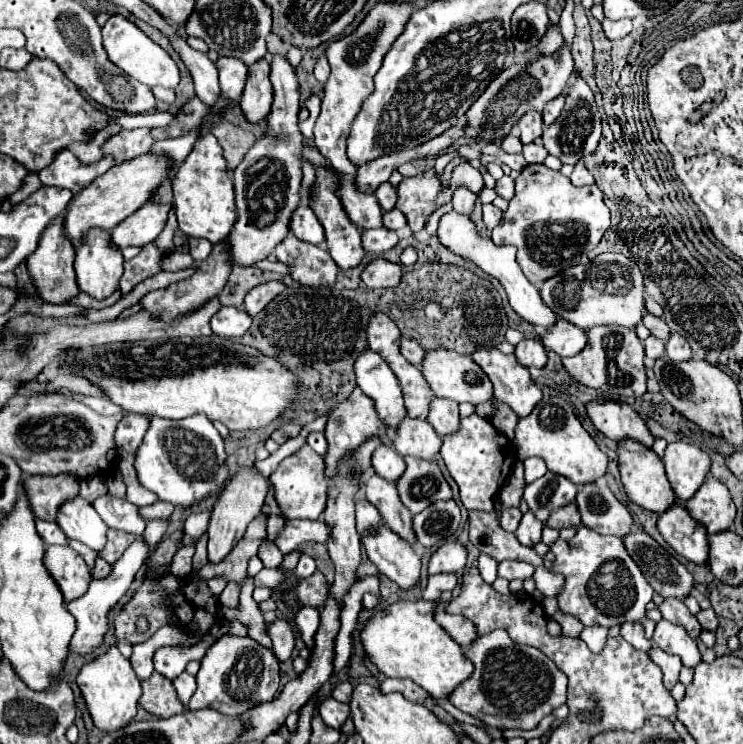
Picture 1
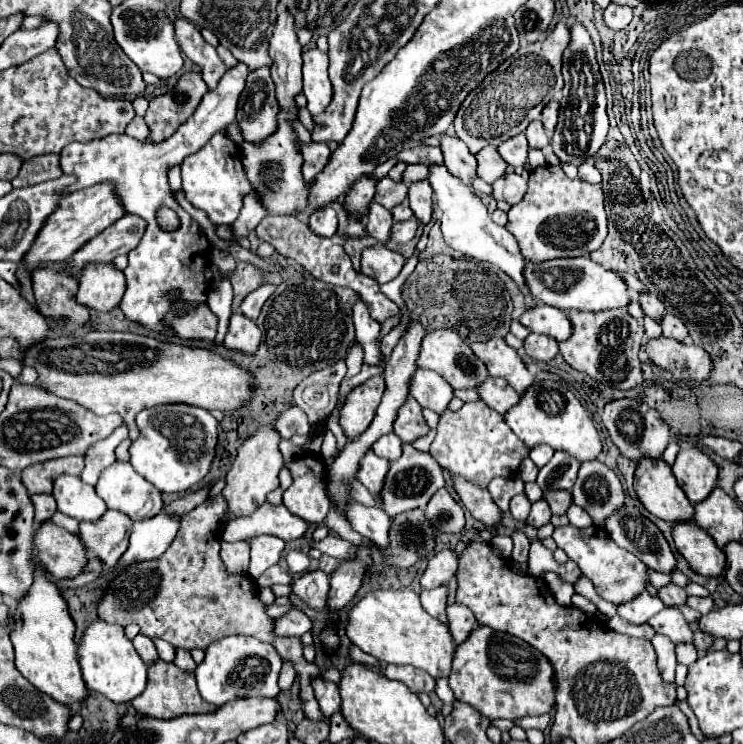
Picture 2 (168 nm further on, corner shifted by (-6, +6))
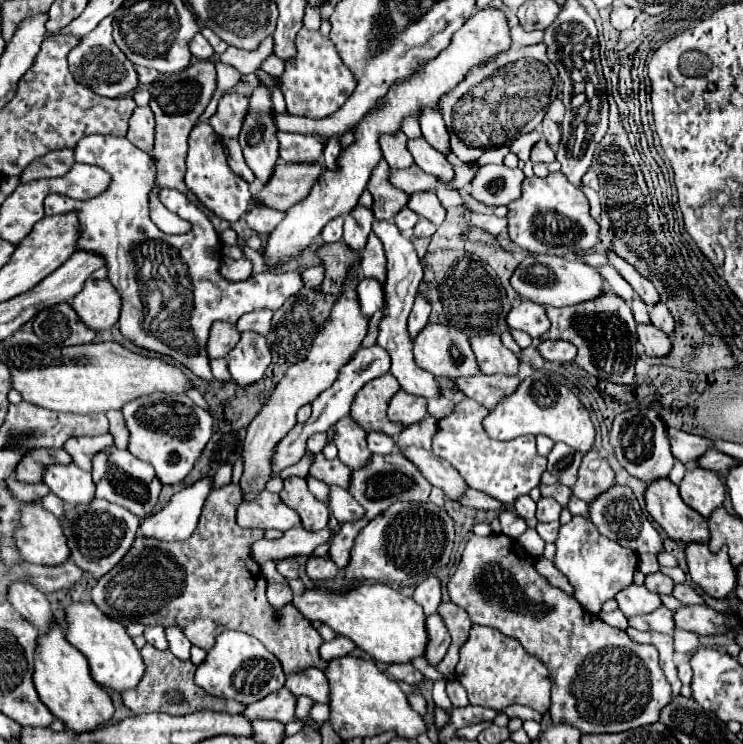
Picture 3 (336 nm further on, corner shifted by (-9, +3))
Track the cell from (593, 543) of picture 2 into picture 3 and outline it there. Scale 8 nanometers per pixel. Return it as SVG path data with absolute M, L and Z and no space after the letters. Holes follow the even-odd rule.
M573 517L567 525L559 529L559 537L555 541L557 555L555 555L555 567L563 571L563 575L569 579L569 583L575 589L575 599L579 605L591 613L599 613L601 605L609 599L613 599L619 591L629 587L633 583L633 573L637 571L639 557L635 551L621 547L613 539L601 535L595 525L583 517Z

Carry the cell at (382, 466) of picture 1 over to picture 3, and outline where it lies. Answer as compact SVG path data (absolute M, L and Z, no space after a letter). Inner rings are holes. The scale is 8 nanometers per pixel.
M369 433L367 435L367 445L377 455L389 455L389 453L393 453L397 449L395 439L389 437L389 435L385 435L385 433Z

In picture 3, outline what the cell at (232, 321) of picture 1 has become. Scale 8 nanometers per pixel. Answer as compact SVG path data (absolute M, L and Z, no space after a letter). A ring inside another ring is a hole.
M243 331L239 343L229 351L229 373L239 385L259 381L269 363L271 353L267 341L255 331Z

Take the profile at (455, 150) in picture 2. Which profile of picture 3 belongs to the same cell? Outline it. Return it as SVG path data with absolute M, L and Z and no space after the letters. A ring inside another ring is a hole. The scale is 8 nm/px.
M423 111L423 115L419 117L419 125L421 125L423 137L427 139L427 143L431 143L443 155L451 153L449 133L447 133L445 121L439 111Z

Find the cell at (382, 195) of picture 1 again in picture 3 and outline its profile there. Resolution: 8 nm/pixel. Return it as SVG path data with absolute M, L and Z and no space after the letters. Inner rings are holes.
M383 161L379 167L375 167L371 175L371 183L367 183L369 193L373 195L373 215L375 219L393 219L409 201L409 195L405 191L399 191L389 181L389 163Z

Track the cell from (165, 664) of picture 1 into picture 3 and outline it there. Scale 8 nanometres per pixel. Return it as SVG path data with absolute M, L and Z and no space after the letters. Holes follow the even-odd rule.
M147 627L145 629L145 639L147 639L149 645L153 645L153 647L157 647L161 651L165 651L169 647L169 643L165 639L165 629L163 627Z

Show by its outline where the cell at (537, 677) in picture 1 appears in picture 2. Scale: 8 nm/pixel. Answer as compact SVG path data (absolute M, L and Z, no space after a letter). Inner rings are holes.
M478 626L456 646L450 672L450 688L454 696L480 710L490 720L518 716L538 716L554 708L554 670L536 648L524 640Z

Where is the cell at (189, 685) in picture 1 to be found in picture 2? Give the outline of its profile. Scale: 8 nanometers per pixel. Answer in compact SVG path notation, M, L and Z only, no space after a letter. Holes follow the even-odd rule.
M176 648L174 664L176 664L178 668L182 668L182 670L194 670L194 668L196 668L196 664L194 664L194 660L192 660L190 652L188 652L188 650L184 650L184 648Z

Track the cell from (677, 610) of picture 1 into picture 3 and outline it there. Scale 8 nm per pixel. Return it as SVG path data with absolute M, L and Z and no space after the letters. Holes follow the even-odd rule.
M651 573L645 579L645 587L653 593L659 593L659 595L671 595L675 589L675 583L671 577L667 577L663 573Z

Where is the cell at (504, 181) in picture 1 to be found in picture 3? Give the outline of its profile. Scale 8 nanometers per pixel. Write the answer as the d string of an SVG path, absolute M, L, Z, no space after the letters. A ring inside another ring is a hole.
M505 165L479 167L473 179L471 197L491 207L509 205L521 197L523 179L525 175L521 169L509 169Z

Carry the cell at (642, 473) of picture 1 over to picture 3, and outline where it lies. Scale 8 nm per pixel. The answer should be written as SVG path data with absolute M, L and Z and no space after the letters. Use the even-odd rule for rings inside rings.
M669 477L649 483L645 489L645 501L649 515L671 539L681 543L707 543L707 521L697 511L687 507L687 503L683 503L677 485Z

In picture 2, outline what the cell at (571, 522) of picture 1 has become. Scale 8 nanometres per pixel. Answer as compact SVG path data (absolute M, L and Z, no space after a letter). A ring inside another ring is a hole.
M544 492L544 500L550 504L554 514L566 514L568 506L572 504L570 492Z

